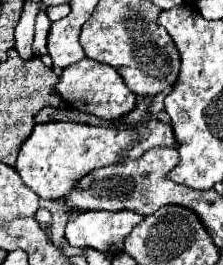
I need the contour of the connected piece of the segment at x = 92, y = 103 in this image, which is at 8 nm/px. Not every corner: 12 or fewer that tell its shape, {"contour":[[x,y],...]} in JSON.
{"contour":[[88,57],[54,87],[70,107],[122,117],[122,77]]}

